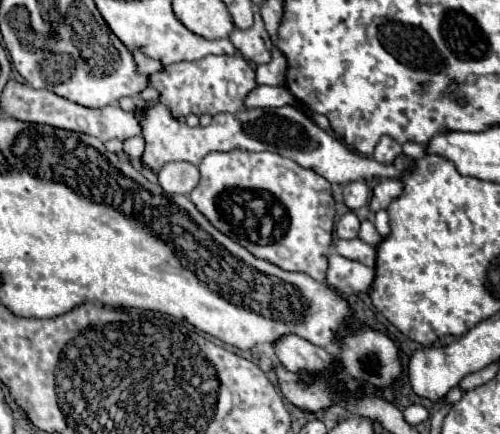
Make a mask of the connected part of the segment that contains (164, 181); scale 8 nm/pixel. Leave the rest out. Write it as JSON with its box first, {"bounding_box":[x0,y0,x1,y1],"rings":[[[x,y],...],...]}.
{"bounding_box":[159,162,199,194],"rings":[[[169,162],[159,170],[159,184],[167,194],[189,194],[197,182],[199,170],[189,162]]]}

